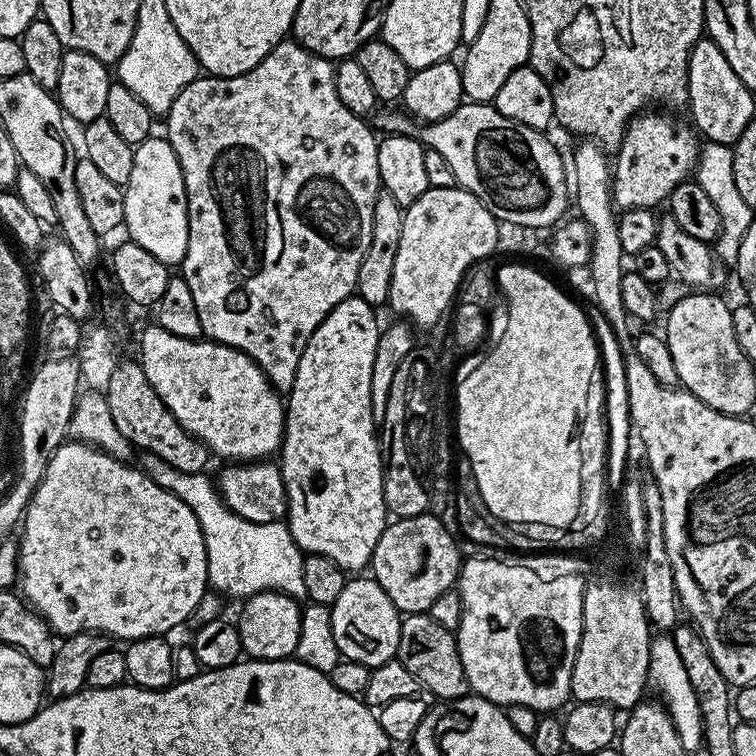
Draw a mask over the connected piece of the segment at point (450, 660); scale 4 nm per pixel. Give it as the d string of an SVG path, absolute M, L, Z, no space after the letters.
M414 612L401 619L396 660L401 668L410 670L417 685L436 696L432 698L437 701L457 700L469 695L468 679L462 666L456 633L446 630L446 626L438 626L438 622L434 622L428 612Z

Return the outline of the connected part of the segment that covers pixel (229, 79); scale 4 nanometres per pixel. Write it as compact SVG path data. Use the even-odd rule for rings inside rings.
M285 38L249 72L237 76L197 75L182 90L182 94L174 98L166 117L166 138L170 146L174 146L174 154L178 154L188 199L188 245L182 275L186 286L190 286L194 306L198 306L198 322L202 322L202 333L209 340L217 340L220 344L237 348L239 352L246 354L261 368L268 383L281 394L292 391L294 378L298 374L298 362L314 330L318 330L318 326L328 317L330 310L338 306L338 302L355 293L358 266L362 266L362 258L366 258L366 250L370 246L374 202L382 191L378 174L377 133L365 117L350 114L350 110L342 106L338 99L338 90L334 90L335 73L333 61L306 50L295 39Z

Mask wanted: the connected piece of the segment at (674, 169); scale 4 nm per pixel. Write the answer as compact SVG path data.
M656 110L641 111L629 120L620 147L615 149L611 165L612 202L617 209L655 209L656 204L663 205L672 191L695 173L702 144L693 125L652 111Z

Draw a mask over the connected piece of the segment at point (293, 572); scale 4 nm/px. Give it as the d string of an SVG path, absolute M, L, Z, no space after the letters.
M141 451L138 467L162 490L170 490L198 518L202 526L202 538L206 542L209 585L221 597L240 596L247 598L259 592L281 592L300 602L306 597L306 581L302 578L302 562L305 553L294 542L287 523L250 522L226 506L220 496L219 487L204 472L183 472L174 470L170 462L158 458L158 454Z

